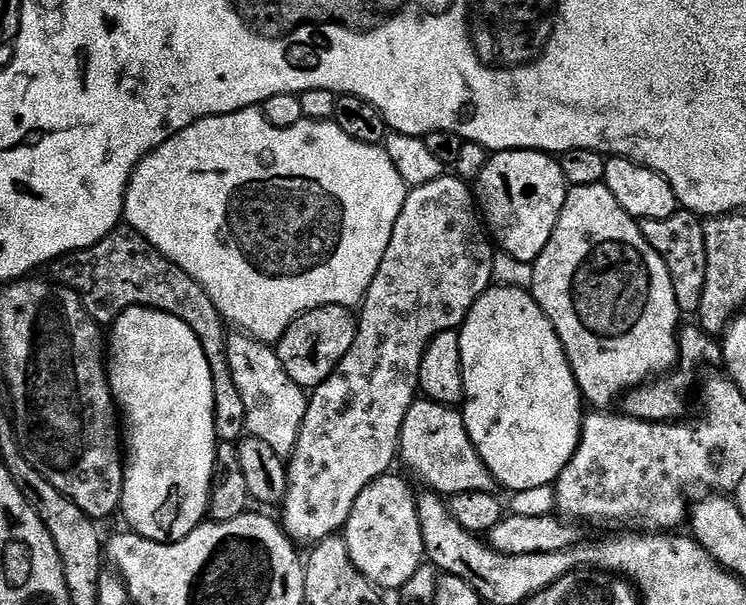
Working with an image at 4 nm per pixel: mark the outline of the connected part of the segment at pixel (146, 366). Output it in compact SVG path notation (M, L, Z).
M127 308L119 318L110 326L110 339L106 344L106 367L108 369L108 384L112 388L112 398L116 401L116 407L119 415L122 417L122 451L124 453L124 493L120 499L120 508L122 509L122 516L128 519L127 527L133 532L137 532L139 536L150 538L154 542L162 542L163 544L173 544L182 538L186 538L202 523L205 523L208 516L208 499L212 493L212 475L214 474L214 458L216 457L217 438L216 431L214 430L214 406L216 405L216 387L212 381L210 374L210 362L206 362L206 354L202 350L202 346L198 342L198 338L194 334L194 330L190 330L190 326L186 326L186 322L182 322L178 318L174 318L165 312L159 312L153 308Z

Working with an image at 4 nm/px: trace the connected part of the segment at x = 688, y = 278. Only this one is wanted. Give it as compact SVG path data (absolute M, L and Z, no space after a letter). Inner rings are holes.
M677 210L670 218L646 218L639 221L642 238L650 242L652 249L666 262L670 270L670 282L674 286L674 302L678 302L681 314L699 313L702 306L702 290L706 287L706 234L704 220L695 212Z

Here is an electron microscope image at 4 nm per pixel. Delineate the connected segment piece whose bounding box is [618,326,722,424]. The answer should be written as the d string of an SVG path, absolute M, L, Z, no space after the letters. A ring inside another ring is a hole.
M699 326L681 327L678 332L678 363L671 372L663 373L649 379L646 384L639 384L629 392L625 392L618 401L618 408L623 415L635 420L645 420L651 424L676 422L688 408L688 399L692 396L692 387L702 380L700 371L707 364L719 365L722 360L722 348L715 335L709 334Z

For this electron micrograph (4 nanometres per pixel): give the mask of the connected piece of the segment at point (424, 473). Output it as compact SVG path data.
M427 398L415 400L410 410L406 410L406 422L402 422L398 456L414 475L420 476L425 489L441 497L451 498L467 492L497 491L496 479L470 442L463 411L447 404L439 404Z

